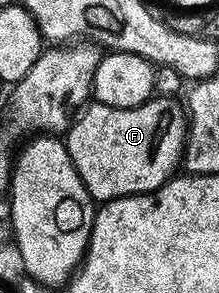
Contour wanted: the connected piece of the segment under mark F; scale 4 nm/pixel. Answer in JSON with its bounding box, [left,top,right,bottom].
[65,96,188,203]

